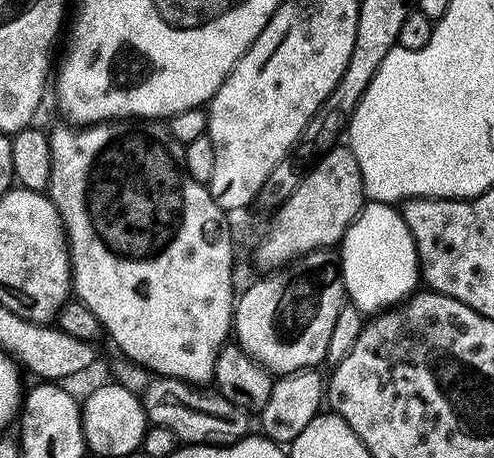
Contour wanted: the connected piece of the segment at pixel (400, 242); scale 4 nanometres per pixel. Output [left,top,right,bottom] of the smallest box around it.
[338,201,420,314]

